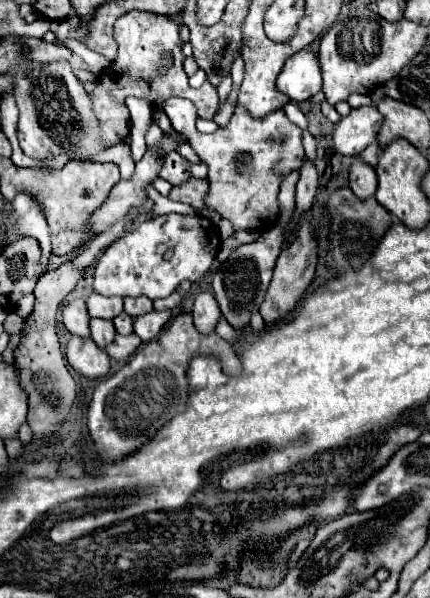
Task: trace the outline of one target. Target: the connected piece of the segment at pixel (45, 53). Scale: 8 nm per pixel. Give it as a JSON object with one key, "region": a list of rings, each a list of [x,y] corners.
{"region":[[[22,38],[22,42],[30,46],[30,50],[32,50],[30,56],[38,62],[50,62],[50,60],[58,60],[58,58],[70,60],[70,56],[72,56],[70,50],[60,50],[60,46],[48,44],[40,38]]]}

